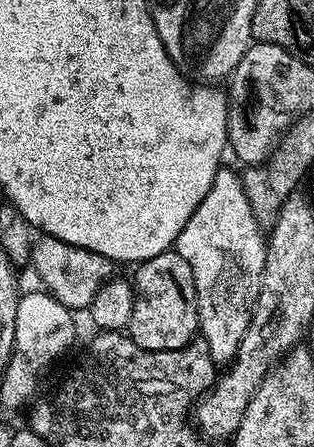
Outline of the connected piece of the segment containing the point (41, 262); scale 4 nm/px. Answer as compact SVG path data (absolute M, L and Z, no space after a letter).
M46 236L36 241L30 252L29 261L35 265L35 270L43 281L42 289L72 312L86 311L90 308L103 286L112 281L114 274L111 273L117 270L116 263L97 252L89 252L85 248L70 246L61 240Z

